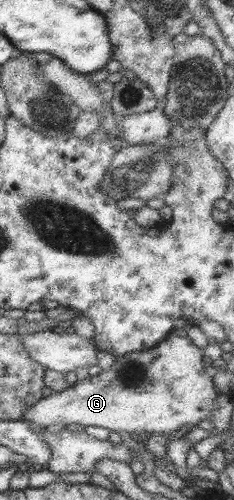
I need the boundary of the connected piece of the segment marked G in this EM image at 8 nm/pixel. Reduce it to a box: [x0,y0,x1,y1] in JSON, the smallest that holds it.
[21,333,217,435]

